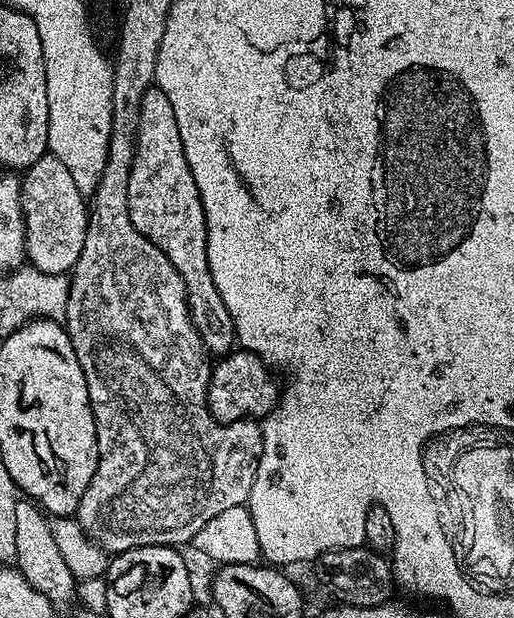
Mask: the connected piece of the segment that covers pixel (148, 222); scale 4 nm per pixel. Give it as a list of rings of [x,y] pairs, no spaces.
[[[149,89],[139,104],[139,124],[133,137],[133,147],[135,148],[135,156],[131,160],[129,179],[127,180],[127,208],[129,209],[131,224],[135,228],[135,232],[139,232],[139,236],[147,236],[147,240],[151,240],[151,244],[155,244],[155,248],[159,248],[163,252],[163,256],[167,256],[167,260],[171,260],[175,272],[179,272],[179,276],[183,276],[183,288],[185,289],[189,315],[204,342],[204,346],[212,355],[223,356],[234,347],[236,341],[233,321],[229,311],[227,311],[227,306],[223,304],[223,296],[219,296],[219,288],[215,288],[215,280],[211,276],[211,268],[207,260],[207,216],[203,212],[203,200],[199,196],[198,186],[195,185],[195,176],[191,176],[191,164],[187,164],[187,156],[183,152],[183,140],[179,136],[179,120],[175,120],[175,108],[171,108],[171,100],[167,100],[167,96],[161,90]]]

